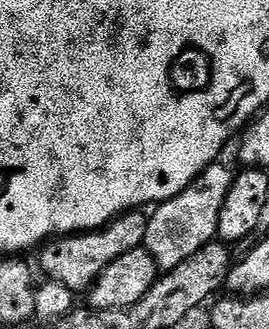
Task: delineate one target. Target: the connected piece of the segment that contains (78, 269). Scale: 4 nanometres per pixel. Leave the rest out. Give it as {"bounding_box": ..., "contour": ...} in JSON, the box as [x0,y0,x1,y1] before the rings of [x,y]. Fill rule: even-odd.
{"bounding_box":[38,211,149,295],"contour":[[[144,211],[123,213],[120,217],[105,225],[103,229],[95,229],[89,233],[69,233],[67,237],[53,237],[44,242],[38,250],[40,269],[47,280],[62,283],[62,287],[70,287],[74,295],[87,294],[88,290],[102,275],[114,259],[126,255],[126,251],[134,251],[143,246],[146,239],[149,214]]]}

